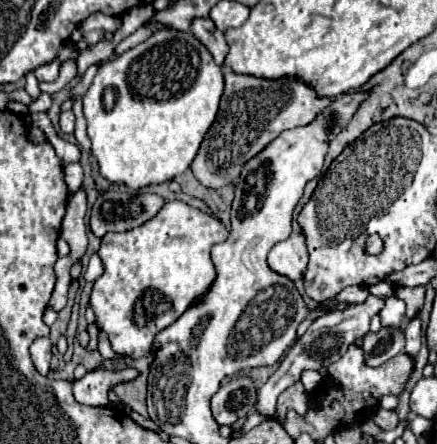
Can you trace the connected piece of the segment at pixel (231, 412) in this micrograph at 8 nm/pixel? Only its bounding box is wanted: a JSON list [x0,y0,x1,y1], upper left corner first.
[212,376,256,424]

